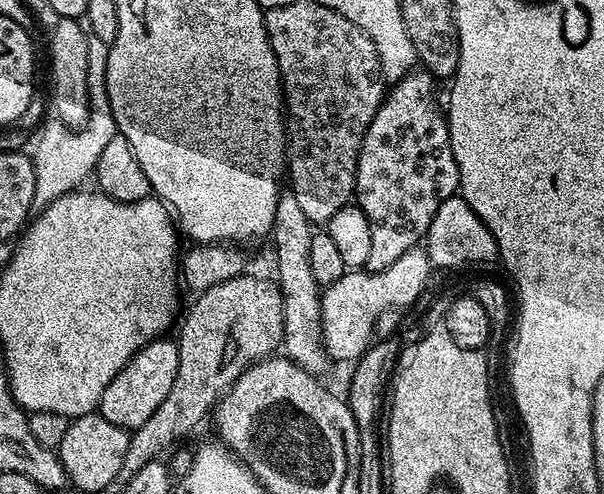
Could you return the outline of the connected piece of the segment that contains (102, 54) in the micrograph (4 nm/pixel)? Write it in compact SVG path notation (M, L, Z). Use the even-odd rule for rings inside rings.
M88 37L88 74L90 114L85 125L79 130L73 130L64 123L51 120L42 130L32 159L35 164L35 198L34 208L41 210L50 205L58 196L68 194L81 187L87 177L93 175L98 157L113 136L118 132L114 124L113 114L108 106L106 92L106 61L109 60L109 43L97 37Z

